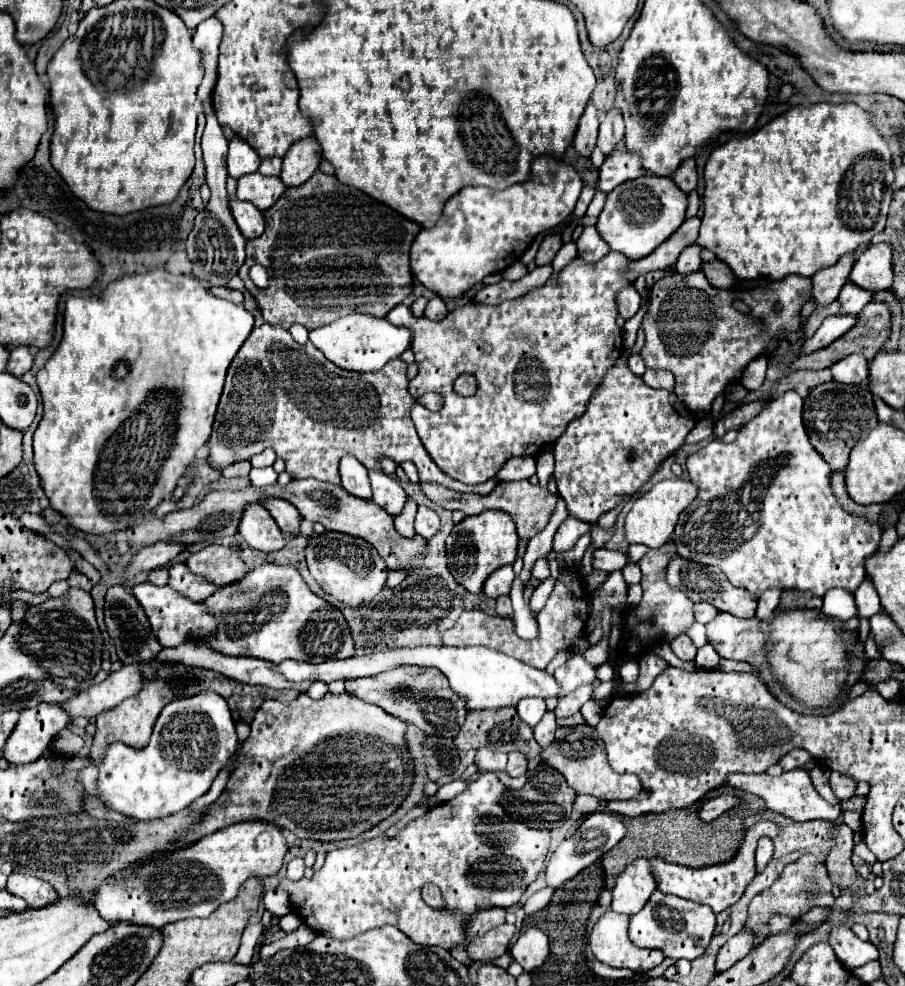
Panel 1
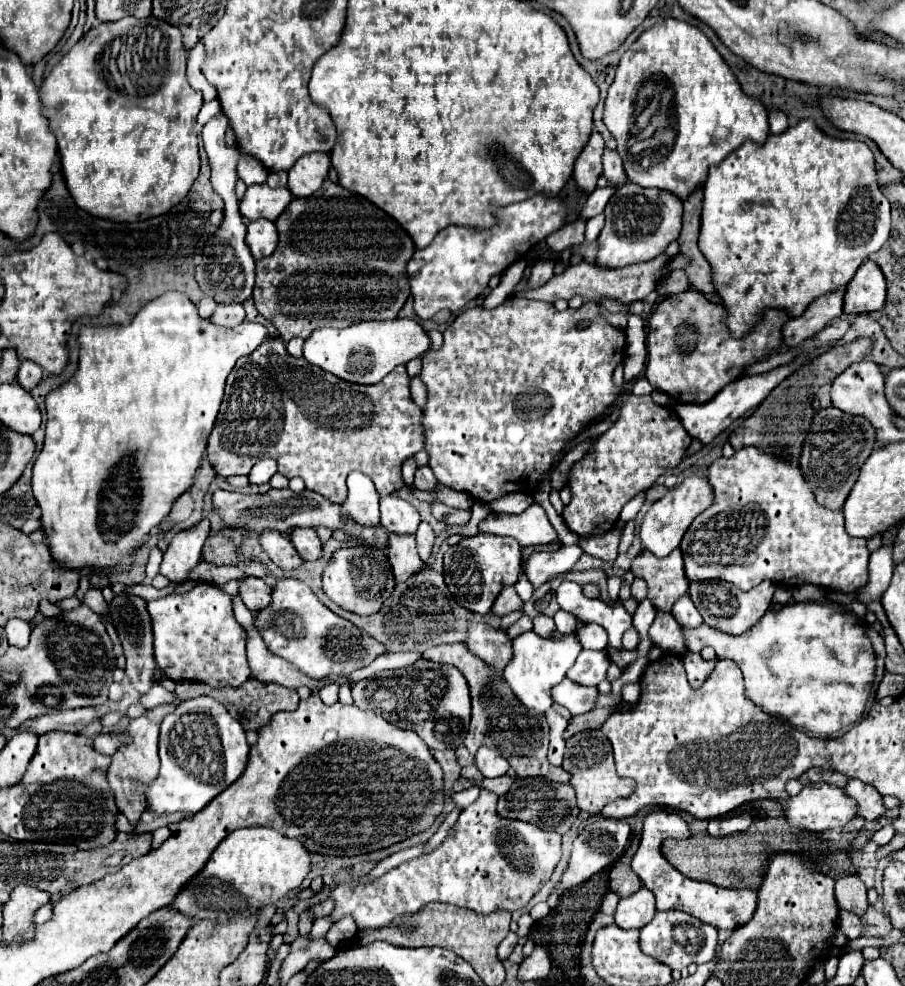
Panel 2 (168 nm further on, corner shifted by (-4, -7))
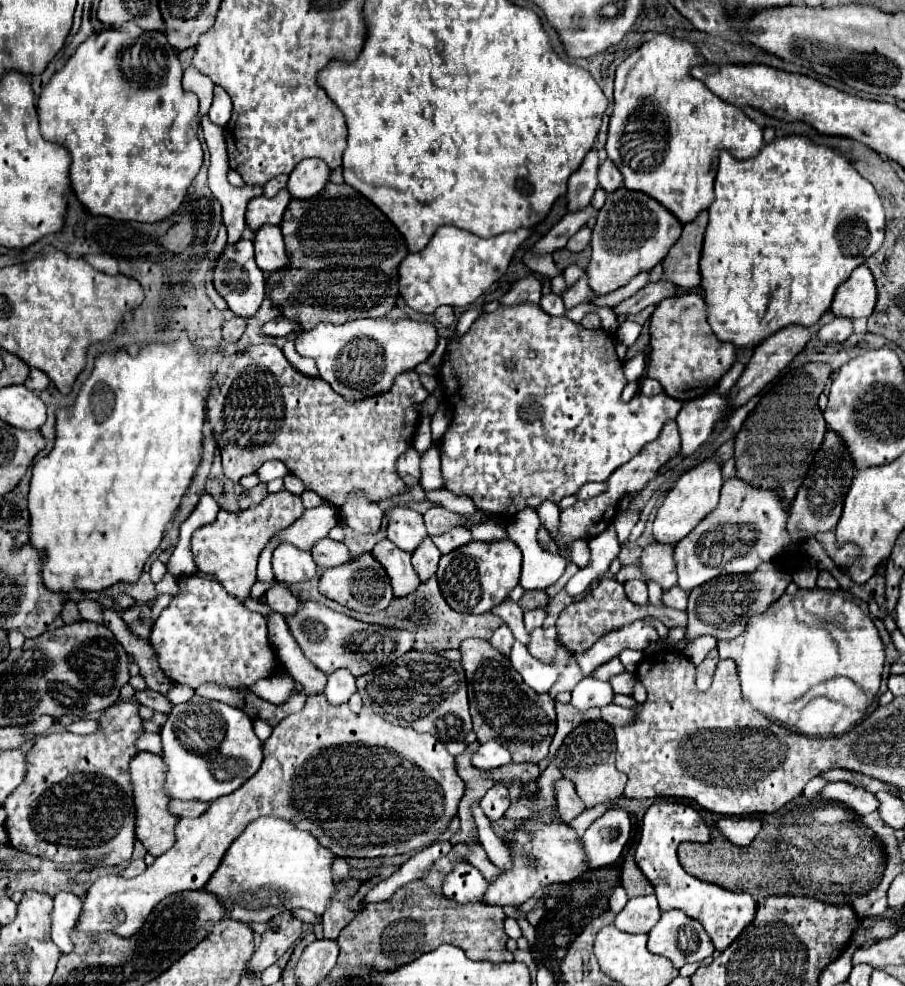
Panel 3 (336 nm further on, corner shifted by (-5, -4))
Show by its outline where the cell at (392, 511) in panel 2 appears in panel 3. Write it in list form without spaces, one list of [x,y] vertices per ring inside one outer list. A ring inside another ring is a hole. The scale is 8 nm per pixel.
[[[394,507],[388,515],[388,539],[402,551],[414,553],[422,539],[428,537],[420,513],[406,507]]]

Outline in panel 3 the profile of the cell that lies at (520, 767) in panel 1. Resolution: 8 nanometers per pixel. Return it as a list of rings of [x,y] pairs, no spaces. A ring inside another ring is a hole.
[[[496,783],[480,801],[480,807],[484,811],[484,815],[490,821],[498,821],[500,817],[504,817],[506,809],[510,807],[510,797],[508,797],[508,789],[502,783]]]

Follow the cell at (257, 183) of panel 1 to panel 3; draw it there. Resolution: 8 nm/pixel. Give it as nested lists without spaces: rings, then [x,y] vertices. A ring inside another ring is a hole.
[[[282,189],[276,197],[268,199],[268,197],[256,197],[252,199],[252,203],[248,203],[248,211],[246,211],[246,223],[250,227],[250,231],[258,231],[262,225],[280,225],[284,209],[288,207],[292,195]]]

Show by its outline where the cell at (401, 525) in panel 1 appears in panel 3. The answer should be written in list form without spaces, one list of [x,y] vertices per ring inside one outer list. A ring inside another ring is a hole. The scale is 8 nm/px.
[[[382,539],[380,543],[376,543],[372,555],[386,569],[390,585],[394,589],[394,597],[406,597],[418,589],[420,579],[410,565],[410,555],[406,551],[400,551],[390,539]]]

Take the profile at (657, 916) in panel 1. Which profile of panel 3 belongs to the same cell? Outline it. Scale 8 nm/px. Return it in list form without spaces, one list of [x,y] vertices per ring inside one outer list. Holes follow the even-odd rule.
[[[666,911],[648,933],[648,949],[674,963],[676,969],[686,963],[700,963],[712,957],[714,945],[704,927],[682,911]]]

